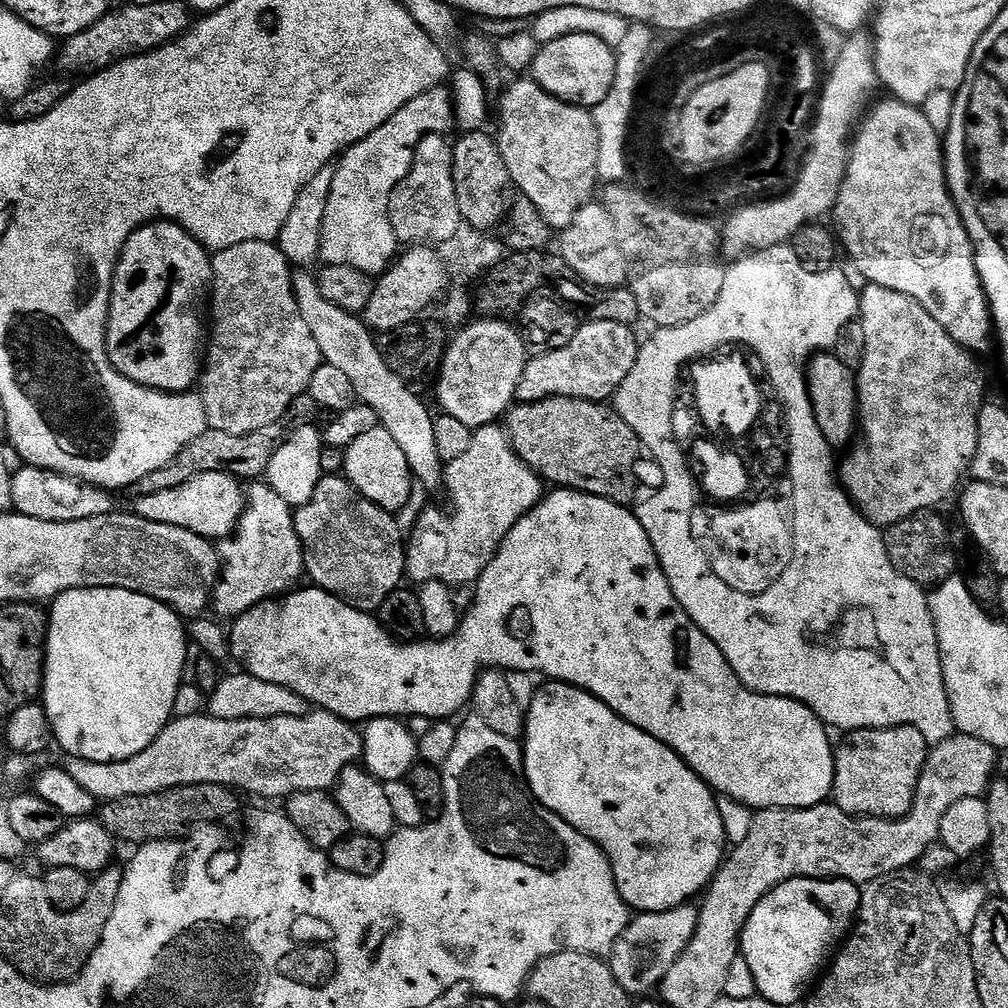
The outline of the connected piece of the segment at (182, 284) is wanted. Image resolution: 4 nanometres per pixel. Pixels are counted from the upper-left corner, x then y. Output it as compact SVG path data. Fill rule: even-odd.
M153 222L137 228L132 237L124 243L124 249L120 251L120 258L116 262L116 273L112 275L112 301L108 307L108 357L110 362L126 378L130 378L135 384L141 384L144 388L155 388L157 392L187 392L199 381L202 371L202 340L200 335L205 335L206 324L200 319L205 319L206 305L210 300L210 285L212 283L212 262L207 248L203 248L199 242L177 224L171 222Z

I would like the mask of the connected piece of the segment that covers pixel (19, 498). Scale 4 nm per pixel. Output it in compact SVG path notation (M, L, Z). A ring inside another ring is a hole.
M20 466L12 472L12 508L19 515L38 518L42 522L78 522L113 515L112 496L111 491L45 468Z

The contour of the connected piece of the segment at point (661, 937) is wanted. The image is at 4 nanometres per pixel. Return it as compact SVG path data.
M691 903L683 904L673 912L645 912L637 915L629 923L628 929L616 939L610 953L610 967L616 984L633 998L646 995L651 988L653 991L664 979L670 966L674 966L674 962L678 962L678 958L690 946L699 921L700 909Z

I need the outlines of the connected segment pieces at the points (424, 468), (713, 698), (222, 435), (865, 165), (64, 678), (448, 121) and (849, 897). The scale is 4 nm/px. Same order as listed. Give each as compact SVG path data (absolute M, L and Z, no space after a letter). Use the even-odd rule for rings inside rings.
M300 270L293 275L292 293L296 296L298 308L302 310L302 318L306 318L306 326L310 326L310 334L314 334L314 342L318 342L321 357L327 363L338 366L338 370L350 378L350 386L354 386L356 391L356 400L370 406L370 410L378 414L379 427L390 430L394 442L398 442L402 454L406 454L406 462L415 483L429 493L439 488L441 491L446 464L440 459L434 440L433 413L428 413L427 406L411 392L413 389L390 370L379 350L377 337L368 325L359 315L342 310L334 306L334 302L322 298L316 276L311 271Z
M556 488L549 491L544 499L540 501L536 507L529 510L514 526L514 530L510 530L510 534L502 542L502 546L498 550L498 554L486 566L486 570L480 575L480 579L474 585L476 597L472 600L472 609L469 612L463 613L460 625L456 627L456 632L452 636L443 638L424 638L419 642L401 642L384 629L384 625L380 623L375 615L358 610L354 606L350 606L345 600L339 600L334 594L325 592L323 588L315 586L301 587L299 590L293 591L291 594L285 595L283 599L277 598L274 600L265 600L264 603L254 606L249 612L243 612L238 617L235 617L230 624L230 656L234 661L237 660L241 664L241 669L246 670L247 675L258 678L262 682L274 682L274 686L286 686L286 690L294 690L294 694L301 696L303 700L307 700L309 705L315 706L317 709L325 712L333 712L338 718L349 722L367 722L377 720L383 716L395 716L397 718L407 718L409 716L421 716L422 718L430 718L434 722L444 722L449 719L448 716L448 668L456 676L465 676L468 682L475 681L476 677L485 670L507 670L508 672L527 672L535 674L537 677L548 676L549 681L559 682L562 684L573 684L575 688L580 688L584 692L590 693L591 696L596 696L606 706L610 706L610 710L614 710L614 714L618 714L626 722L630 722L634 726L638 726L638 730L646 730L646 734L650 734L654 738L658 738L658 742L662 742L666 746L670 746L670 750L674 750L684 759L688 765L698 773L698 775L706 781L708 787L713 792L721 797L736 800L740 804L746 805L753 810L762 808L813 808L819 804L825 803L831 797L832 787L834 786L834 770L836 769L836 753L834 751L834 740L830 735L829 729L818 717L814 714L814 710L810 710L802 702L792 699L791 696L764 696L761 692L750 691L743 682L738 678L738 674L734 674L734 670L730 666L730 662L726 662L726 658L722 654L722 650L718 650L718 646L714 646L714 642L710 642L710 638L706 638L706 634L702 634L702 630L698 630L698 626L694 626L694 622L682 610L682 606L678 602L678 598L674 598L674 590L670 590L670 582L666 582L666 574L662 570L662 566L658 562L658 554L654 554L654 546L650 546L650 538L646 538L646 530L642 530L642 522L638 522L635 511L631 507L616 504L612 500L607 500L601 496L591 496L585 492L574 492L570 488Z
M305 394L290 402L286 414L282 414L278 422L270 422L270 426L262 426L262 430L235 436L226 434L226 430L214 430L209 427L202 434L198 434L194 442L182 446L182 450L178 450L178 454L174 454L174 458L170 458L170 462L162 466L162 470L154 470L154 474L146 474L146 478L132 485L131 495L134 494L133 497L139 498L158 494L158 490L174 490L182 486L182 482L190 482L190 478L198 478L200 472L227 472L229 476L235 476L244 482L255 481L265 475L267 467L270 466L270 458L278 454L288 435L297 432L300 428L309 427L315 421L312 419L315 418L316 412L318 413L318 406L314 398Z
M895 98L887 99L882 101L881 104L874 105L872 109L870 109L871 107L867 109L867 112L869 111L868 117L866 117L866 112L851 137L848 169L844 171L844 181L838 190L838 198L834 209L834 217L836 216L834 228L838 233L839 243L842 245L843 251L844 248L848 251L847 259L857 264L858 269L862 270L862 274L865 275L869 283L896 289L899 293L904 293L914 298L930 314L930 318L934 318L934 322L938 322L938 326L942 326L942 330L946 330L946 334L950 334L950 338L954 338L956 342L968 349L969 352L981 354L980 352L987 350L988 343L991 340L993 343L994 340L992 309L988 306L988 295L985 294L984 287L980 281L978 266L976 265L976 252L972 248L972 240L968 236L968 231L962 222L960 212L956 209L956 201L952 199L952 192L948 188L948 169L944 166L944 145L941 133L936 132L934 126L930 126L930 122L926 122L923 111L919 107L903 104L903 102Z
M75 588L69 592L63 592L50 604L48 643L44 657L44 687L42 689L42 703L52 723L55 743L57 745L60 743L69 752L67 754L69 757L90 762L118 762L126 758L134 758L134 754L142 754L142 750L146 750L146 746L150 746L154 742L154 738L158 738L158 734L162 734L162 730L173 719L172 711L176 708L176 695L182 692L183 667L186 665L189 649L190 636L180 613L175 612L173 608L167 608L162 602L158 602L146 594L117 588Z
M441 86L424 91L418 98L402 106L399 114L390 118L390 122L378 126L378 130L362 138L362 142L353 144L339 157L334 174L334 186L330 190L330 202L326 202L326 218L322 222L320 260L325 265L354 266L354 270L362 270L369 274L383 273L389 267L390 261L397 255L398 241L390 226L388 196L400 185L402 178L410 174L413 154L421 138L445 135L453 126L454 104L451 94L446 89L447 87Z
M798 878L778 885L762 898L762 902L758 902L758 906L754 906L754 914L750 914L740 939L740 951L742 959L750 962L750 970L754 970L756 990L763 999L769 1000L773 1006L796 1004L800 995L802 1000L804 987L825 971L826 965L851 933L860 914L861 891L861 885L849 880Z

